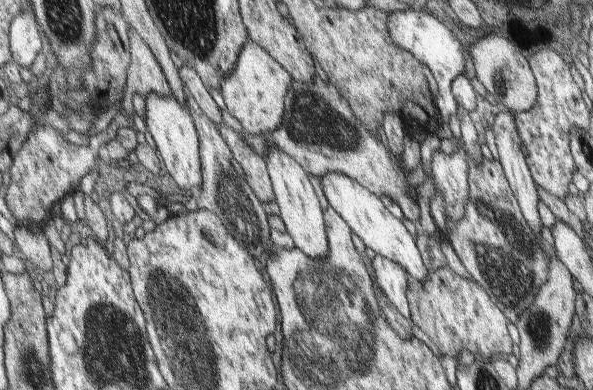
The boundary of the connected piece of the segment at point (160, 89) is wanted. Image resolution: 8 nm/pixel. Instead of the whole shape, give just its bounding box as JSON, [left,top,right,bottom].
[126,27,171,98]

